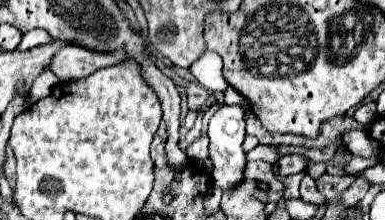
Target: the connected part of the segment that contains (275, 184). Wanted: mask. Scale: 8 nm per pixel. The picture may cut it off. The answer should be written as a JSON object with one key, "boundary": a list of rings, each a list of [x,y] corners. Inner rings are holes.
{"boundary":[[[261,160],[248,161],[244,170],[244,176],[250,180],[259,180],[267,183],[275,192],[283,192],[284,185],[279,181],[272,170],[272,165]]]}

